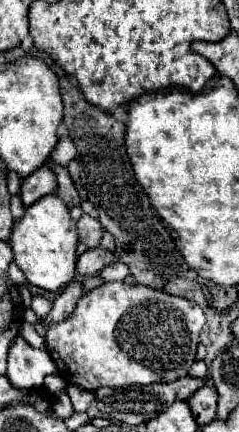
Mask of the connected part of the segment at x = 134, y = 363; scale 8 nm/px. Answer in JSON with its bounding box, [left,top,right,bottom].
[45,281,205,391]

